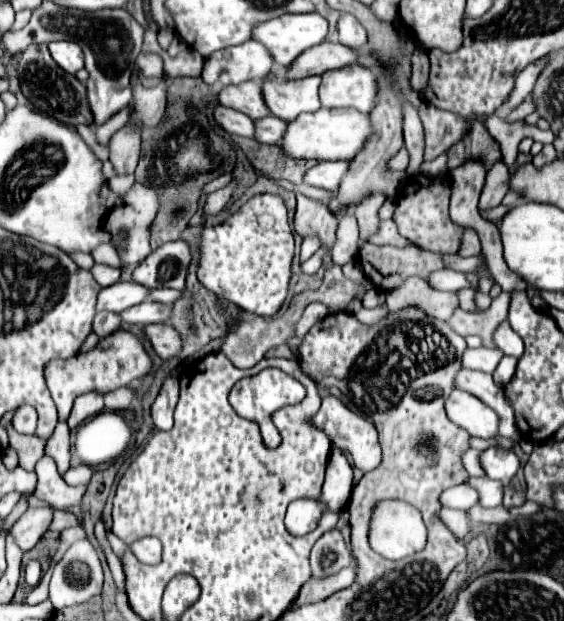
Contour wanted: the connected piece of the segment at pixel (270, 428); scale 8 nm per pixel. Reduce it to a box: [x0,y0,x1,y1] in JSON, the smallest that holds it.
[258,424,280,448]

